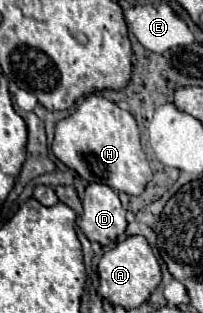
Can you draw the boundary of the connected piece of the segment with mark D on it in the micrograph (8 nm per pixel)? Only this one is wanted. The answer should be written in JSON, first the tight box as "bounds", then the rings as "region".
{"bounds":[80,183,126,247],"region":[[[92,183],[86,187],[80,229],[90,241],[98,241],[102,247],[112,245],[120,235],[124,235],[126,209],[108,185]]]}

